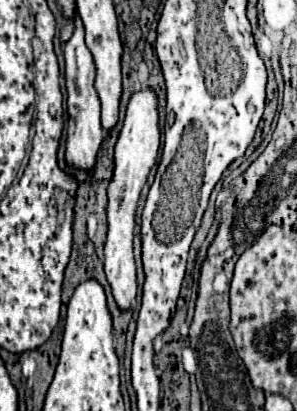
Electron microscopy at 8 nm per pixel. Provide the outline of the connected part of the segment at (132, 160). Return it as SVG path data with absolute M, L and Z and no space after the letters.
M151 88L135 92L129 100L125 122L113 150L115 170L107 188L109 228L107 228L107 242L105 242L105 274L113 288L117 306L121 310L127 310L135 302L135 294L137 294L137 270L135 270L135 258L133 258L135 210L137 210L139 192L143 184L147 182L149 170L157 162L159 142L161 142L161 132L159 132L159 118L157 118L157 96Z

